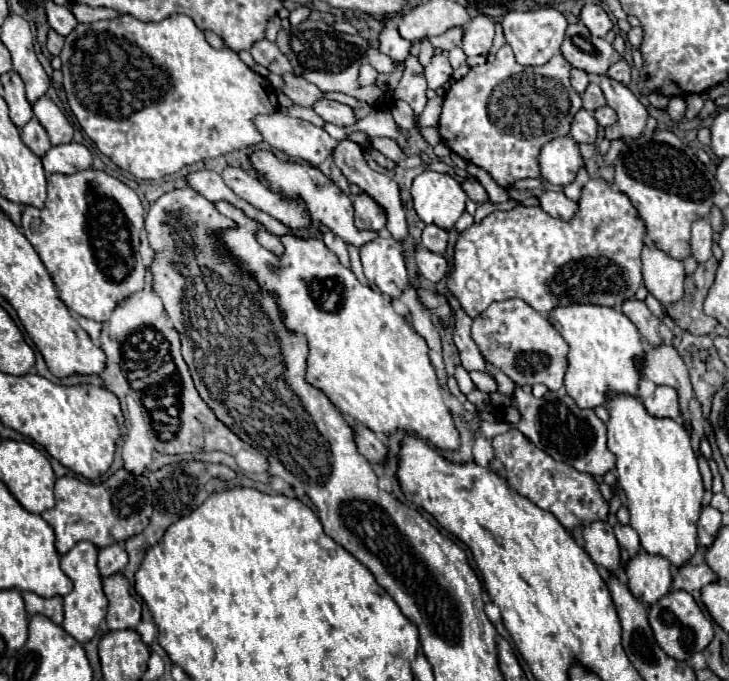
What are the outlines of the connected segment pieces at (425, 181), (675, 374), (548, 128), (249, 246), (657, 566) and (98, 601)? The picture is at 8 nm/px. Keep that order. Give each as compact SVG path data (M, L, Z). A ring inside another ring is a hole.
M433 170L421 172L411 186L415 212L425 224L435 224L451 230L459 216L465 212L467 194L461 184L447 174Z
M661 344L657 350L647 350L643 354L643 366L641 366L643 378L649 378L655 384L671 386L677 390L679 396L679 410L683 418L683 426L687 432L693 430L691 426L691 412L689 412L689 400L693 396L693 388L689 382L687 368L677 354L675 348Z
M503 44L485 64L471 68L465 78L451 84L439 118L441 140L451 152L489 172L491 178L505 190L509 190L517 180L541 178L537 162L541 146L553 138L567 136L573 116L581 110L581 96L571 88L569 72L571 64L561 54L555 54L545 66L531 68L517 64L509 44Z
M217 202L217 210L237 222L237 228L225 230L221 234L221 244L241 260L241 266L255 274L261 288L265 292L275 292L279 298L279 306L285 312L285 326L293 332L299 332L307 336L309 342L309 358L307 358L307 382L327 394L327 398L347 416L351 416L355 422L367 426L373 432L383 432L385 436L405 430L415 434L417 438L433 444L439 450L459 450L461 438L455 428L453 416L449 408L443 402L441 386L435 376L435 368L429 362L425 340L413 332L413 328L405 322L403 316L399 316L391 302L383 298L379 292L371 290L369 286L361 284L355 274L341 266L341 262L335 258L335 254L323 244L319 238L307 238L297 240L293 236L281 236L281 242L285 246L285 254L277 258L273 252L265 250L257 238L255 232L261 228L259 222L247 218L239 208ZM323 304L335 304L333 312L327 312Z
M639 550L635 558L629 560L625 568L631 594L645 606L653 606L671 588L671 564L661 558Z
M79 542L79 544L75 544L65 556L61 556L61 570L73 582L73 590L67 596L63 596L65 620L63 620L61 626L77 642L85 644L85 642L89 642L97 634L99 624L101 624L101 620L107 614L107 598L105 598L103 586L101 586L103 580L97 574L97 548L91 542Z

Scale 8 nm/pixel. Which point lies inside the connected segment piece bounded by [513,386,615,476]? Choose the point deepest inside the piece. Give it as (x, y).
(555, 424)

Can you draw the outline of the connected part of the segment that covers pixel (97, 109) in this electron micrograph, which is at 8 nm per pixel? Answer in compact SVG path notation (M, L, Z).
M179 14L161 22L141 22L133 16L79 24L61 50L63 88L69 106L85 134L121 170L139 180L159 180L205 158L251 148L263 142L255 128L255 116L279 110L277 94L267 78L253 72L227 48L215 50L195 22Z

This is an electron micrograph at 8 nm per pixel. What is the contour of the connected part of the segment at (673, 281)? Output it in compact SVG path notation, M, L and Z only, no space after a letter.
M651 242L645 244L641 258L643 258L643 280L649 294L655 296L663 306L681 300L685 280L683 262L669 258Z

